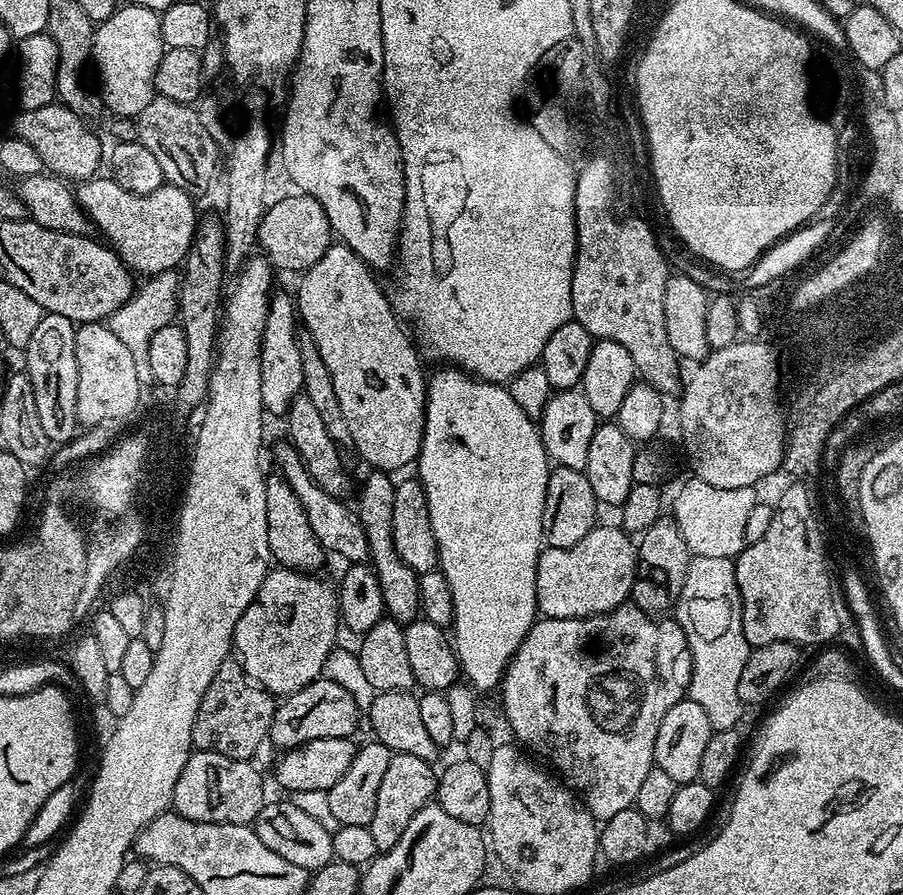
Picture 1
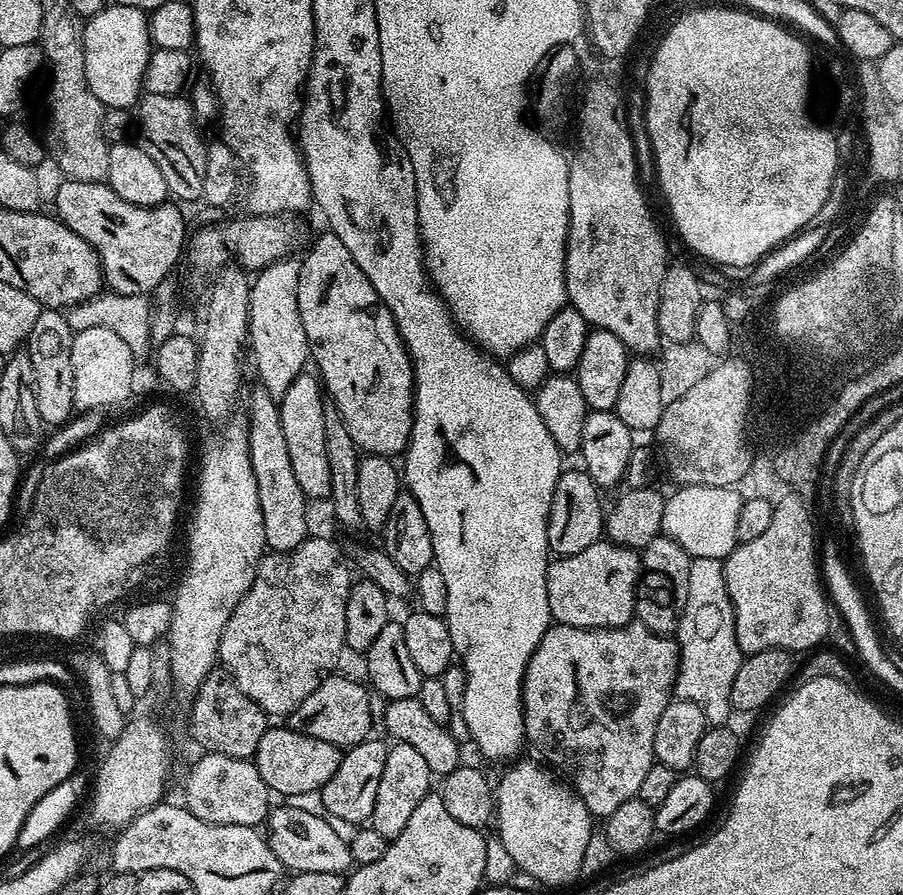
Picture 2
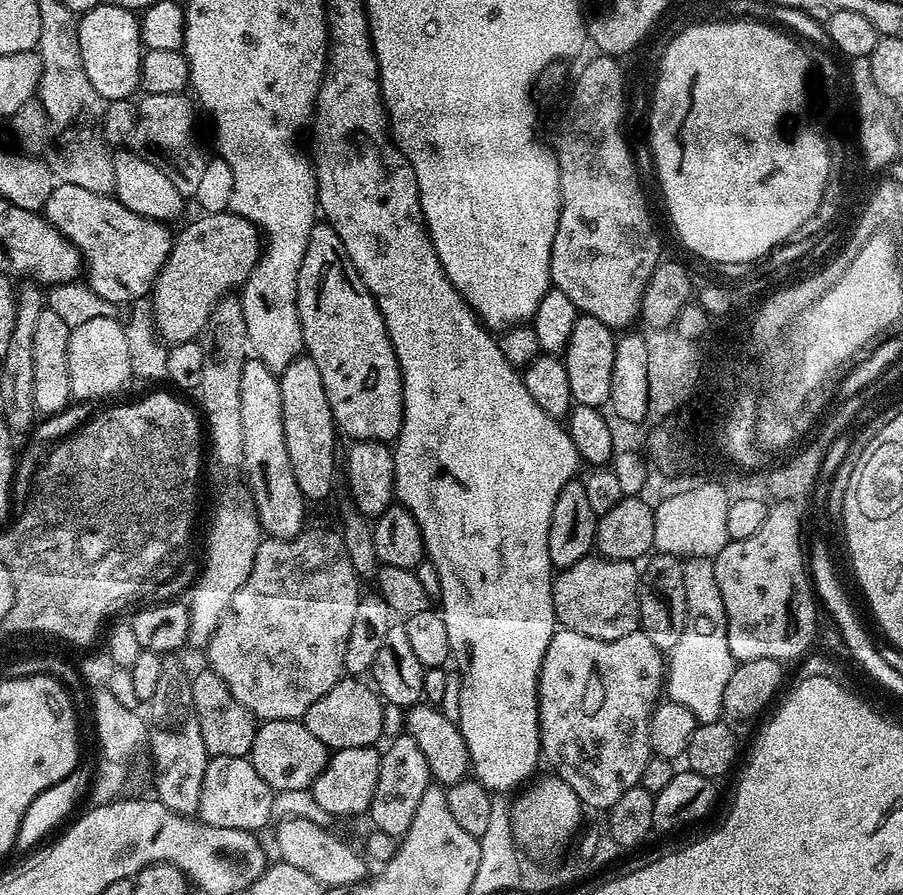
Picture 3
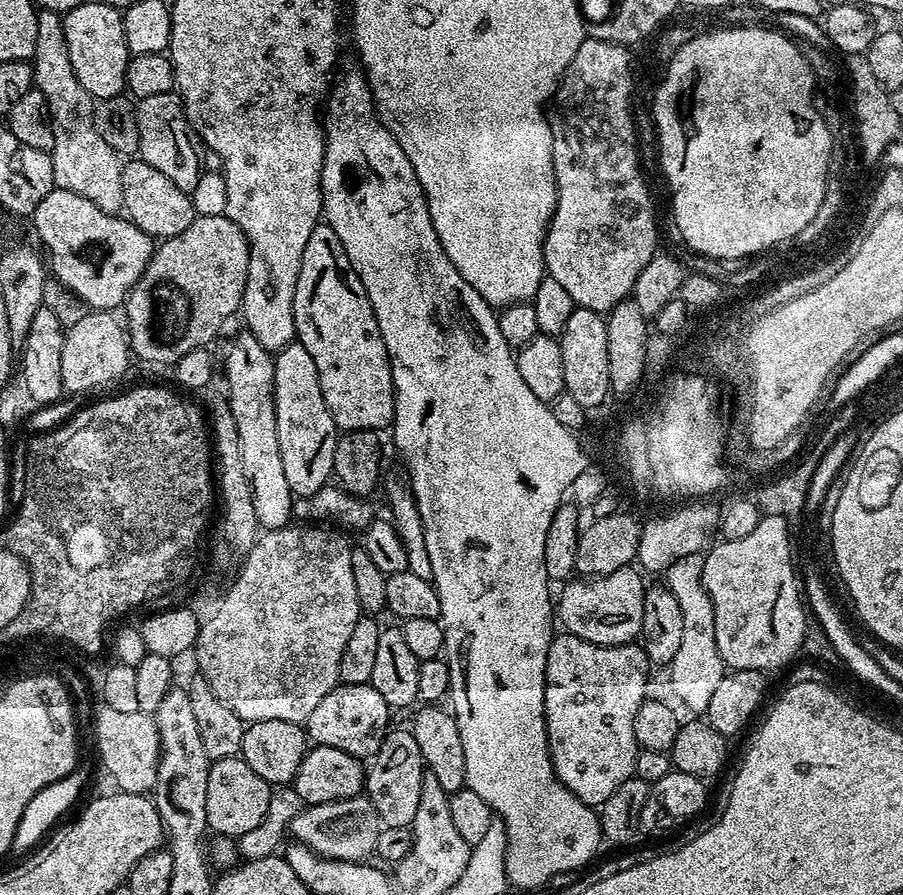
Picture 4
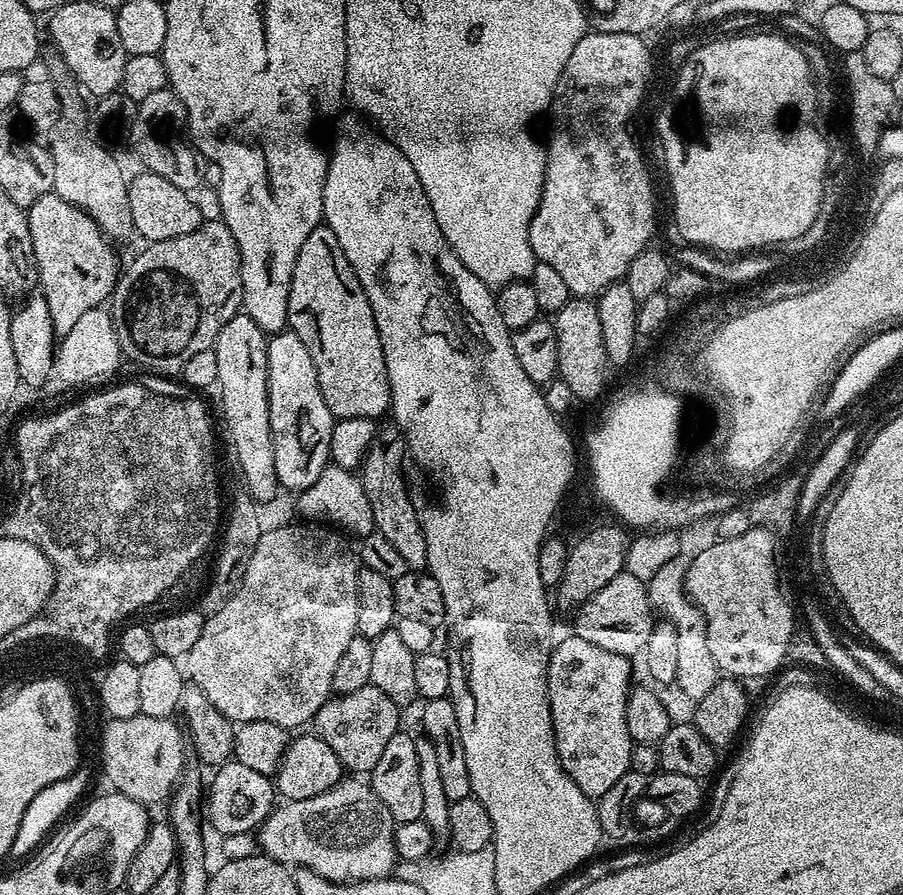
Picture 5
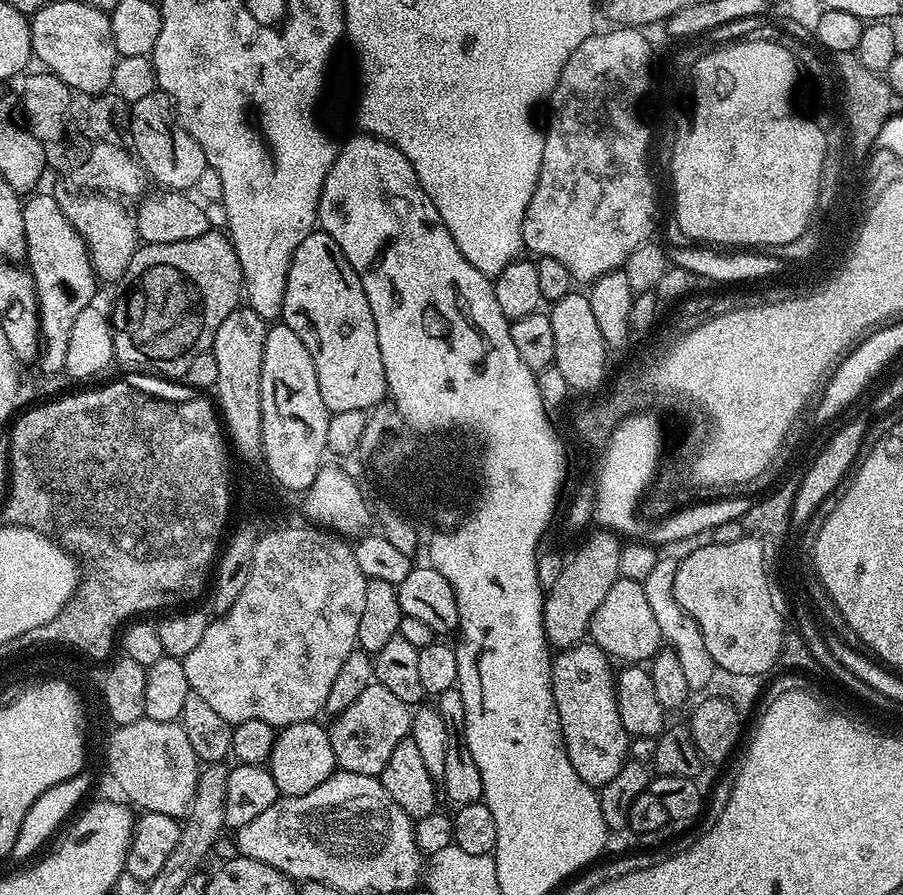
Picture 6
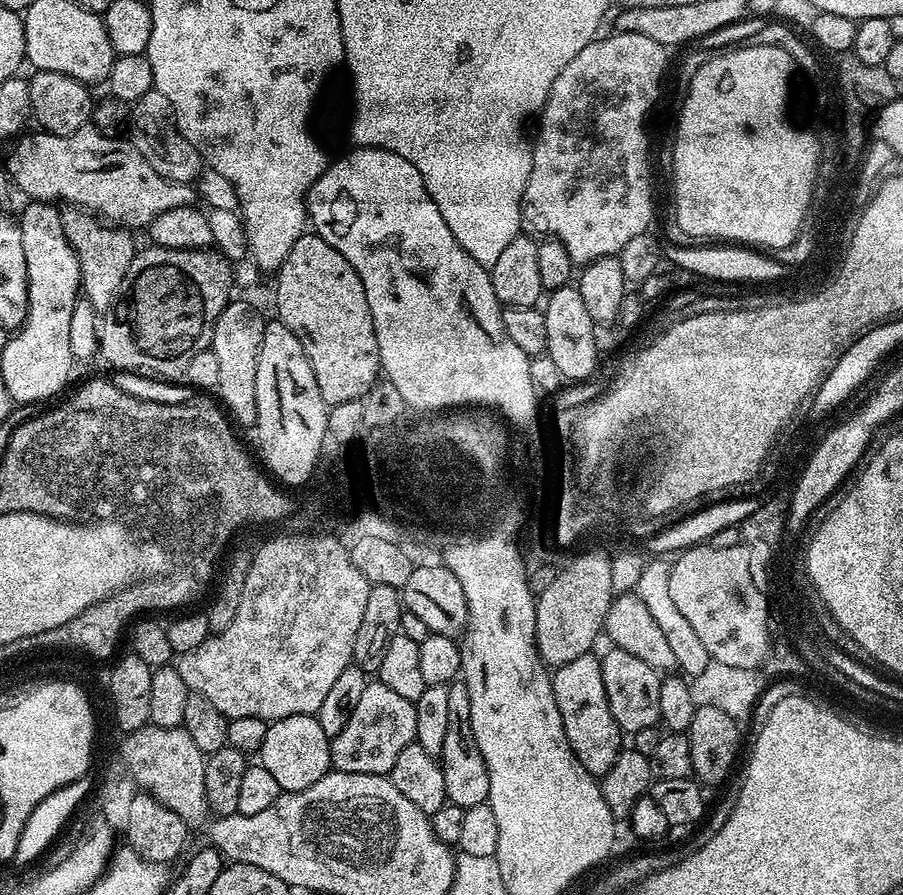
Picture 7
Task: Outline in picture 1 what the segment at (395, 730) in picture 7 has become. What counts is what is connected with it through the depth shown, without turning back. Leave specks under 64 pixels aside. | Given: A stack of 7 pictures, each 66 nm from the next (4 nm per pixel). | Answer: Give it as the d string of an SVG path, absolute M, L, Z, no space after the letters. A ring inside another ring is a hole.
M321 678L302 686L294 694L283 697L276 705L276 713L268 731L268 740L279 750L297 748L299 744L314 742L318 738L349 738L362 724L362 708L338 682Z

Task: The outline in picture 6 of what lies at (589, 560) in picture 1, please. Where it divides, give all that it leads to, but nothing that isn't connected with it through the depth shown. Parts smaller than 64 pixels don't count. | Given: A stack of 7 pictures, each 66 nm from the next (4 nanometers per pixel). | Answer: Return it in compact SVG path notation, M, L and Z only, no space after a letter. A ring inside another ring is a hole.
M619 579L610 586L610 594L602 598L602 606L594 610L590 618L588 636L591 643L608 653L609 657L620 662L648 662L662 648L662 637L658 630L658 622L650 610L650 602L646 602L646 590L638 580Z

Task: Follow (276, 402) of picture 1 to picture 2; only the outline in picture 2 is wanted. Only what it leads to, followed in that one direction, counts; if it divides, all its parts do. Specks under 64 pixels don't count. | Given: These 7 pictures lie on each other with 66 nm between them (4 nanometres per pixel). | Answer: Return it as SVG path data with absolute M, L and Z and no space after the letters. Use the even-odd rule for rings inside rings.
M294 258L275 260L265 268L259 269L251 281L249 290L249 318L248 337L250 352L256 355L256 372L260 375L259 387L275 398L282 397L286 390L290 390L290 382L298 378L305 371L304 363L309 363L310 353L306 330L302 330L302 314L298 314L298 274L300 273L300 260Z

